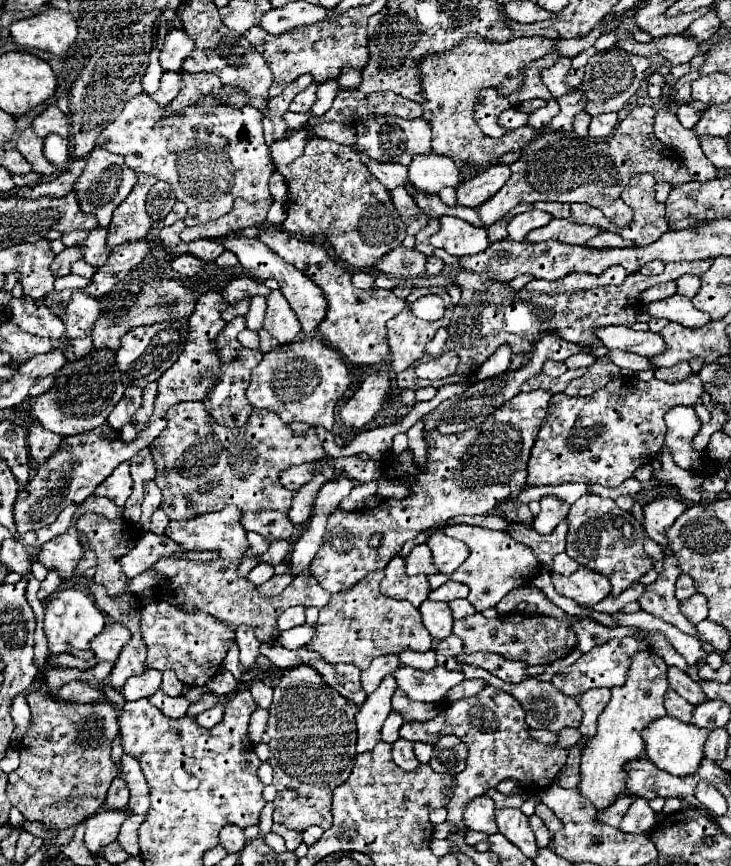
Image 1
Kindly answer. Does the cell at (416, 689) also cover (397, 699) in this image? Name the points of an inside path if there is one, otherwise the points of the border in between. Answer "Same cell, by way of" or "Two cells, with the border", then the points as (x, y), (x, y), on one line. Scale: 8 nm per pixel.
Two cells, with the border (397, 687), (402, 688), (407, 697), (415, 701), (436, 703), (445, 699)

